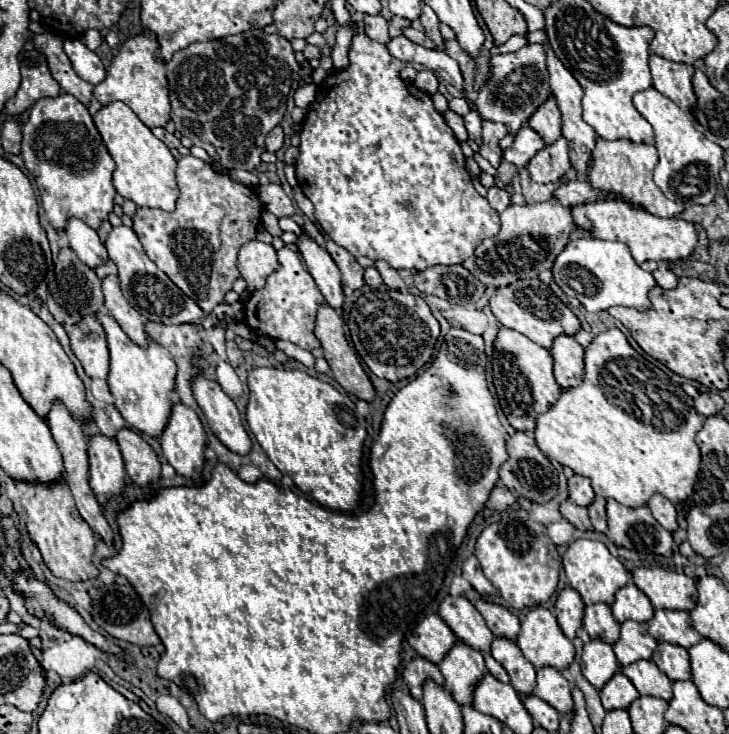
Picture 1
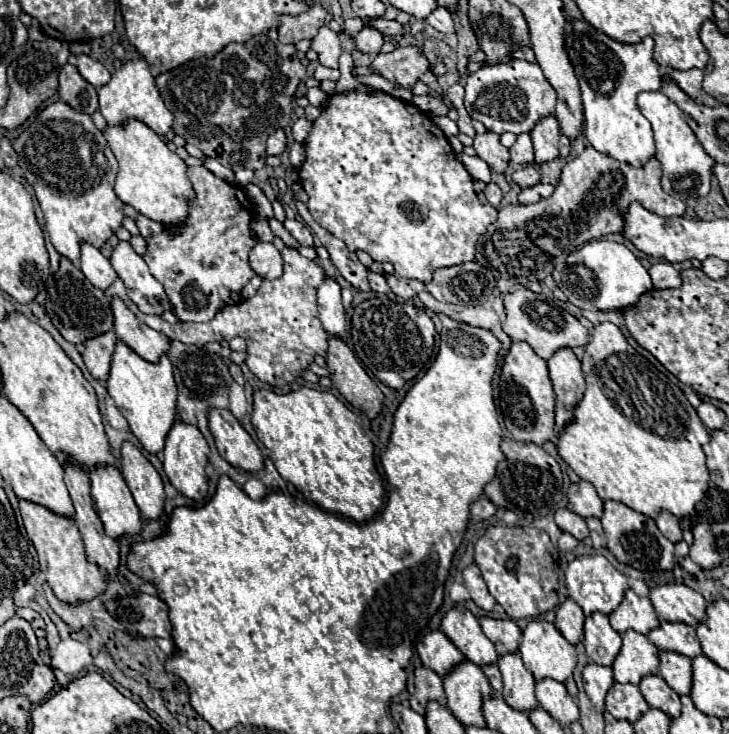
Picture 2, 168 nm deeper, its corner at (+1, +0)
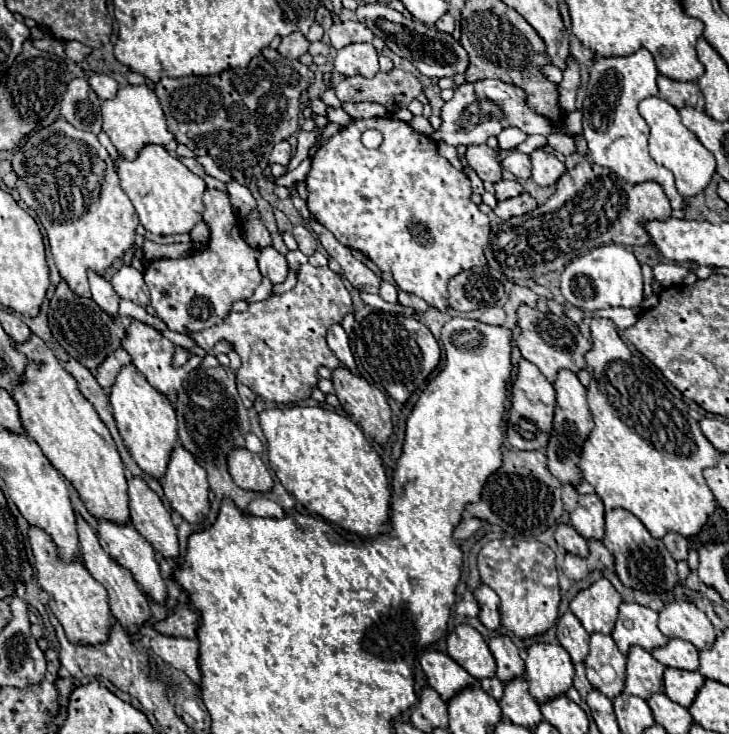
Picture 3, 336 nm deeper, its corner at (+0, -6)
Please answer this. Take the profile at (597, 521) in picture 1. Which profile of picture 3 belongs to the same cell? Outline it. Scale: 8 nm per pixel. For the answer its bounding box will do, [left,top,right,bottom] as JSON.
[587,539,613,569]

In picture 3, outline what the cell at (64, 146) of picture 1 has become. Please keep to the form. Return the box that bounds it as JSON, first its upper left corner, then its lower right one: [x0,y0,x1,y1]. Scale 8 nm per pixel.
[13,119,139,297]

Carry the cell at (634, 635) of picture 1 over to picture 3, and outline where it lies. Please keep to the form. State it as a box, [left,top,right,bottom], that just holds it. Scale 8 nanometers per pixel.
[623,645,665,697]

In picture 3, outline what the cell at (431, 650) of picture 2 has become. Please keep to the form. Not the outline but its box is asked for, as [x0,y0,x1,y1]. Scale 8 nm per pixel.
[419,651,477,701]

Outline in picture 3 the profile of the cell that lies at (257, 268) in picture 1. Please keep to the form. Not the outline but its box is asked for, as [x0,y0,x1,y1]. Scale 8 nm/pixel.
[259,247,287,283]

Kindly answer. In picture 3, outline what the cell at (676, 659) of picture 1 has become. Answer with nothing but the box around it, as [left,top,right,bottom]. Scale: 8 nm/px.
[665,669,705,707]

